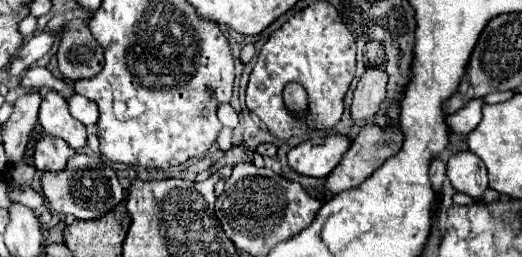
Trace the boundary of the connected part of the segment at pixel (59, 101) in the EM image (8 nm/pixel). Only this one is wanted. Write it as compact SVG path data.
M49 92L43 98L39 110L39 124L43 128L43 134L63 138L73 150L85 146L87 140L85 126L69 114L67 100L59 92Z

